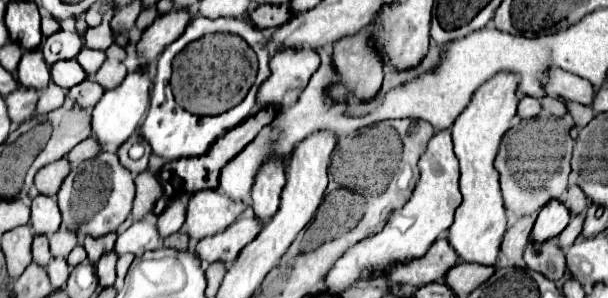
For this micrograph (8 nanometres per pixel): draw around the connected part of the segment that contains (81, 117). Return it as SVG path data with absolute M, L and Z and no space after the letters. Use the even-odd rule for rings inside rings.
M64 105L62 109L50 113L46 117L46 121L52 125L52 135L50 135L46 147L40 151L40 155L36 157L36 161L32 163L32 167L26 175L28 189L32 187L32 175L36 175L36 171L40 167L48 165L52 161L58 161L76 143L90 137L90 115L82 107Z

